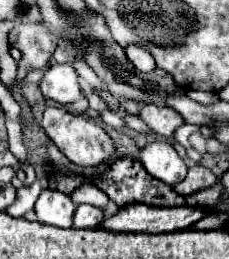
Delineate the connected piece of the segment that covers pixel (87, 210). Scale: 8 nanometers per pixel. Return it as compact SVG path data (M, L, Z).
M80 204L74 214L74 228L98 228L104 220L104 212L90 204Z

